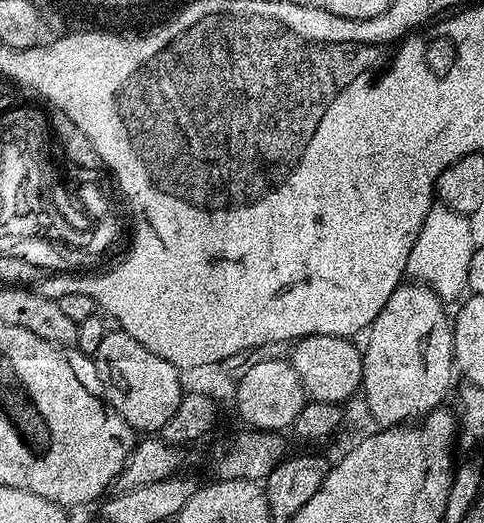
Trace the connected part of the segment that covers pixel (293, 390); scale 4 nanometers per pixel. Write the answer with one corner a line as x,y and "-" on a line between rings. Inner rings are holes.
266,358
263,362
254,360
247,365
232,402
234,406
238,405
238,414
246,421
247,427
282,432
285,426
286,429
293,427
296,416
300,416
307,401
300,376
296,376
296,368
289,361

